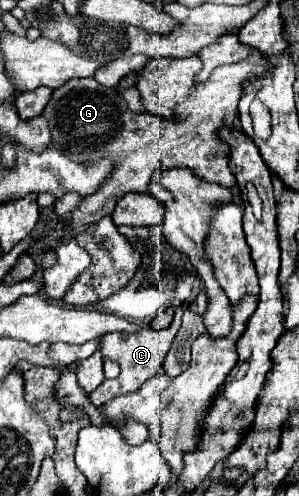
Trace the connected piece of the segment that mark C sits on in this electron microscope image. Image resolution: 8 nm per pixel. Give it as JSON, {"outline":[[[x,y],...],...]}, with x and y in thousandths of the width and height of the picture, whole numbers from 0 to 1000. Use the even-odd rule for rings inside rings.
{"outline":[[[589,619],[582,627],[582,643],[569,651],[562,663],[548,667],[515,667],[508,659],[488,659],[462,671],[441,671],[441,675],[415,675],[415,671],[361,671],[348,675],[348,683],[334,683],[334,700],[341,700],[341,720],[348,724],[381,724],[395,736],[401,736],[401,756],[388,764],[355,764],[334,780],[321,780],[294,804],[334,821],[348,813],[361,813],[368,804],[395,800],[395,796],[415,796],[415,792],[448,792],[475,780],[475,772],[522,756],[569,708],[569,696],[575,696],[575,683],[589,675],[589,667],[602,663],[602,647],[609,647],[609,619]]]}

